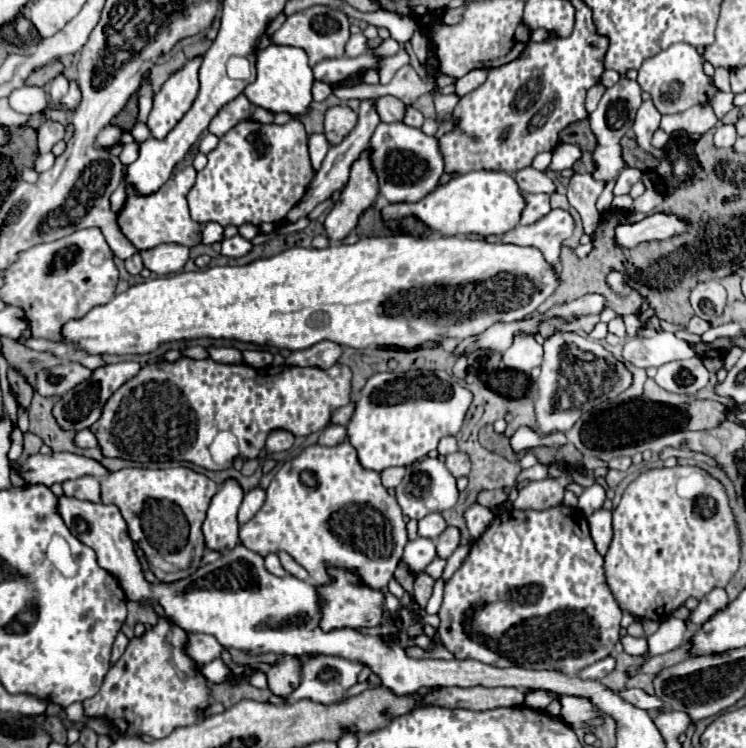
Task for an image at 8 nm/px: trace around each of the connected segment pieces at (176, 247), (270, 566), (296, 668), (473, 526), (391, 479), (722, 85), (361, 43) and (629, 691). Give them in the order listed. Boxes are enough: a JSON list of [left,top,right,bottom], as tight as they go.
[[140,244,190,274],[264,554,286,578],[262,656,302,702],[466,504,494,540],[382,466,406,490],[714,66,730,92],[346,32,366,58],[618,688,662,710]]

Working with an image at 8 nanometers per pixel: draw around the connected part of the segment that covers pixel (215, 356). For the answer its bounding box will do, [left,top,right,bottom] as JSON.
[206,346,242,364]

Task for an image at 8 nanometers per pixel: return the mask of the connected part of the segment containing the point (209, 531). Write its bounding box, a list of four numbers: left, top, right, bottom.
[202,480,242,552]

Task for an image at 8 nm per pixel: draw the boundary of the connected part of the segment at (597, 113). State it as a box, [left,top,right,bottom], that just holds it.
[590,78,642,182]

